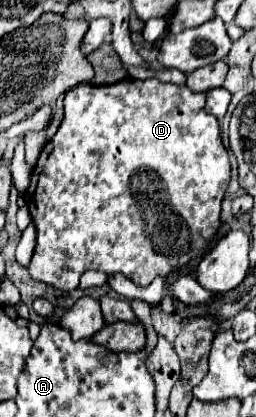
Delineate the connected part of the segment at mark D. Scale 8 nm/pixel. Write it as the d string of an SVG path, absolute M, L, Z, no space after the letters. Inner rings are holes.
M126 78L122 82L110 84L110 86L88 86L80 84L68 90L64 98L64 120L56 132L56 136L42 148L40 158L34 166L30 186L24 194L32 222L36 226L36 248L32 262L28 266L28 272L34 280L44 282L48 286L54 286L62 292L70 292L78 288L78 280L86 270L100 270L104 274L124 274L132 282L140 286L148 286L154 278L158 276L168 276L170 272L186 266L192 258L198 258L204 254L208 242L220 228L220 210L222 210L222 200L224 192L228 188L230 180L230 160L228 152L222 144L220 138L220 128L218 120L204 110L206 106L206 94L204 92L192 92L186 86L176 86L176 84L164 84L158 78L148 78L148 80L134 80ZM170 190L170 196L146 196L146 194L164 194Z

